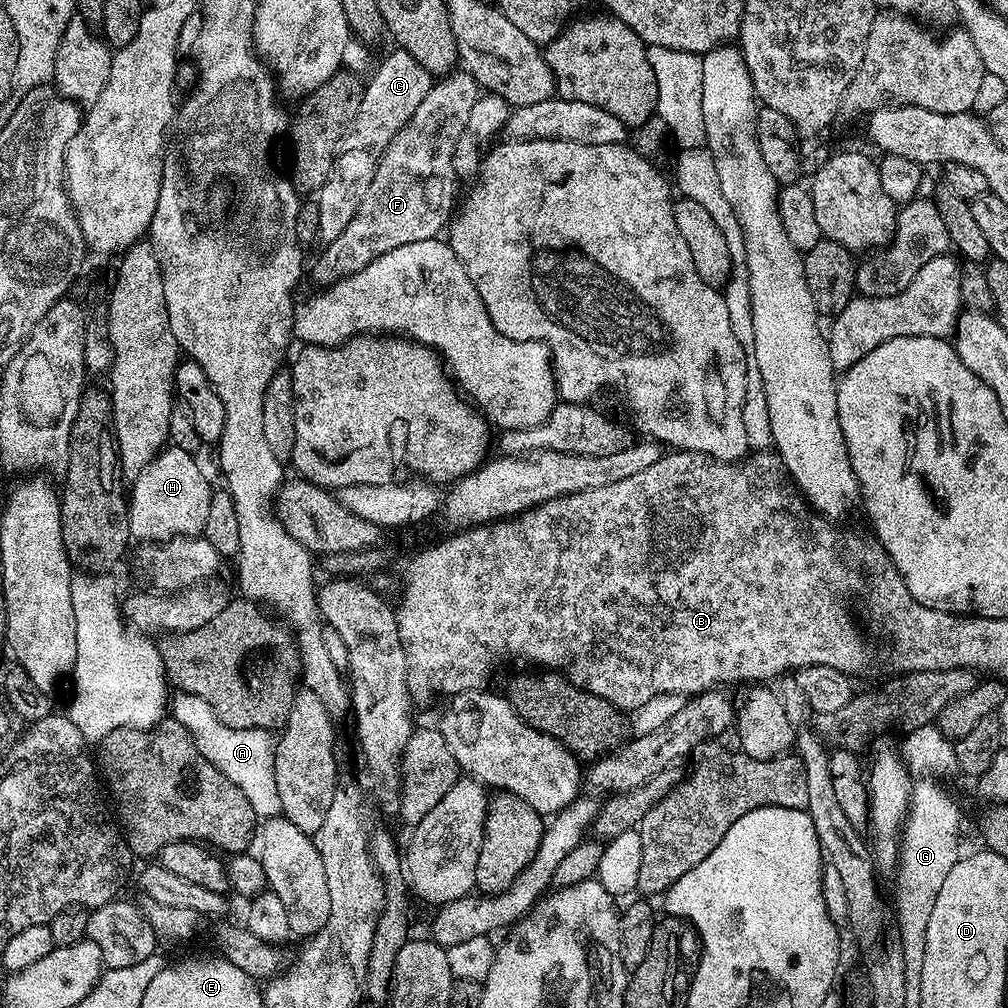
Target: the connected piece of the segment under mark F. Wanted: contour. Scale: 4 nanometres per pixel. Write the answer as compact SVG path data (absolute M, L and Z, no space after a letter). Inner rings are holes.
M453 70L433 83L426 98L422 98L414 114L410 114L406 126L390 138L378 162L378 170L374 170L374 182L370 182L362 206L358 206L358 214L354 214L346 230L323 249L325 252L316 264L316 280L320 286L354 274L374 258L398 250L398 246L435 240L445 231L454 212L452 202L458 185L453 175L452 155L466 130L470 110L481 94L475 78L463 70Z

